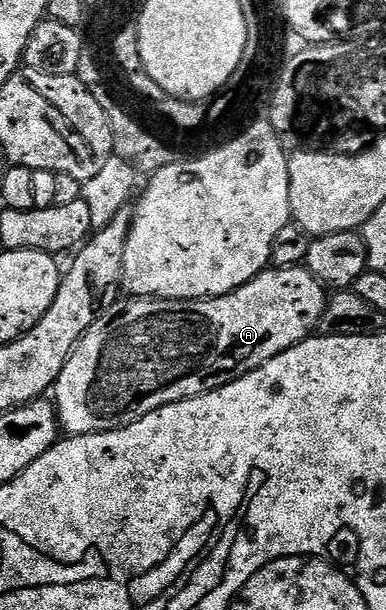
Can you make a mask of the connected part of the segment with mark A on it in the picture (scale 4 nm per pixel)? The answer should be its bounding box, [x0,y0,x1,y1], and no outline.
[54,267,328,437]

